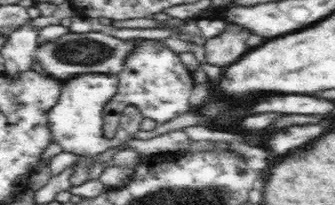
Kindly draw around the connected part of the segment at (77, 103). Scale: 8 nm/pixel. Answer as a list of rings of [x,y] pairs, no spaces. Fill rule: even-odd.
[[[96,73],[78,75],[60,82],[61,89],[56,104],[45,112],[53,143],[57,144],[62,151],[78,156],[94,156],[128,144],[132,140],[132,136],[136,136],[136,133],[140,132],[144,120],[143,114],[137,106],[128,105],[122,112],[118,133],[112,140],[108,140],[104,136],[106,124],[103,119],[103,108],[108,100],[117,93],[119,84],[119,75]]]

